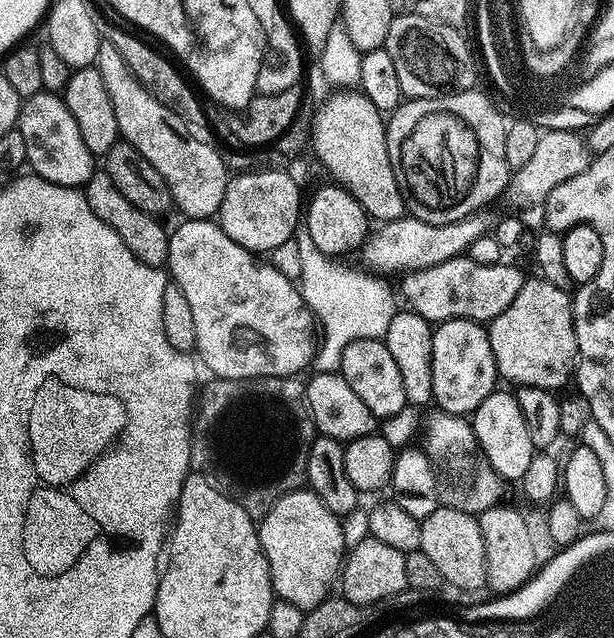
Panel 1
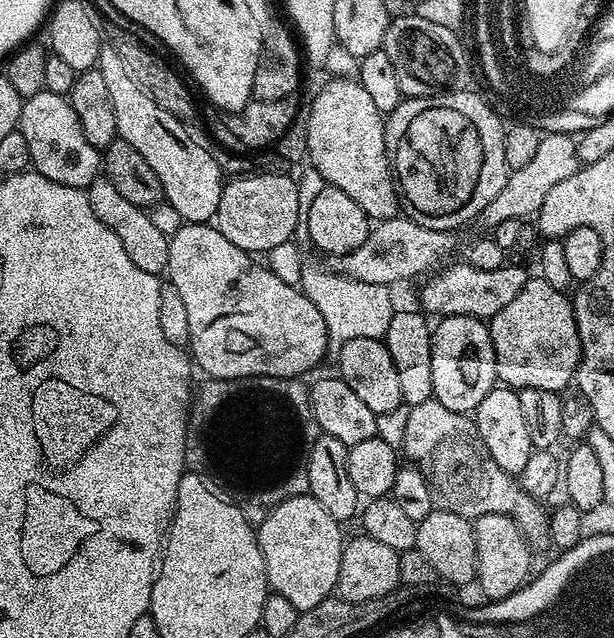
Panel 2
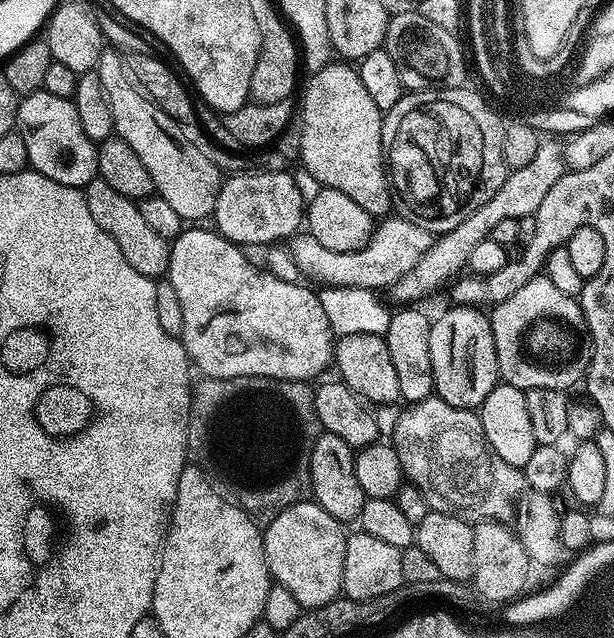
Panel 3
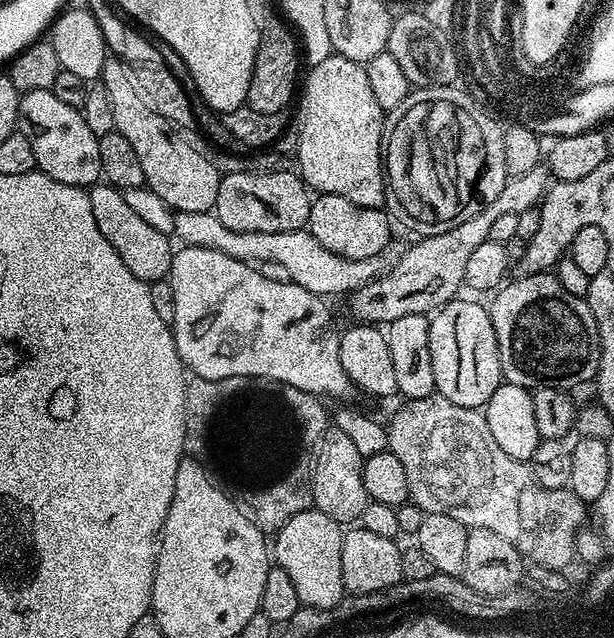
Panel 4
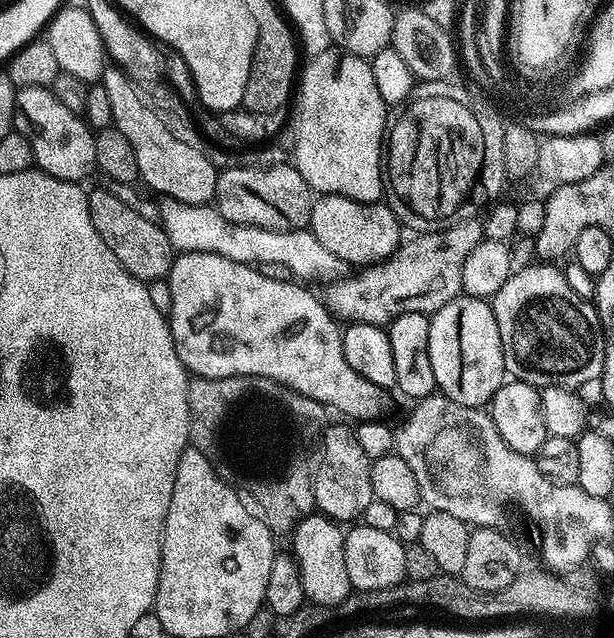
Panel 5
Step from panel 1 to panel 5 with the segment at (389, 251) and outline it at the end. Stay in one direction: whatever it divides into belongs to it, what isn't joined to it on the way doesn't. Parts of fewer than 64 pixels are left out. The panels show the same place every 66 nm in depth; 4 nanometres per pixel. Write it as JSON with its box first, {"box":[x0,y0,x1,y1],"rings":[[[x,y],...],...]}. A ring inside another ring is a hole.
{"box":[159,198,350,282],"rings":[[[167,198],[161,199],[159,223],[170,238],[173,249],[181,252],[209,252],[222,258],[230,258],[239,264],[259,266],[262,263],[275,262],[285,265],[293,271],[295,279],[309,282],[316,278],[331,282],[349,271],[350,266],[342,258],[330,254],[322,242],[310,230],[299,228],[289,232],[255,228],[249,224],[235,224],[226,218],[214,206],[208,204],[187,204]]]}

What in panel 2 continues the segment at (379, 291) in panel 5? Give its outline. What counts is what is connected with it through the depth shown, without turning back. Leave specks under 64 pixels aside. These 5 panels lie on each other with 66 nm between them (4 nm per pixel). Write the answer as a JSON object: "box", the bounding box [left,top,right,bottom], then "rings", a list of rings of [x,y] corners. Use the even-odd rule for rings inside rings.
{"box":[479,132,582,230],"rings":[[[562,132],[541,135],[533,160],[526,162],[526,166],[509,171],[506,186],[502,186],[502,191],[494,197],[494,202],[490,202],[490,206],[486,206],[480,213],[479,223],[489,224],[489,229],[494,230],[507,220],[523,221],[535,217],[546,194],[550,194],[550,190],[554,190],[558,182],[570,178],[570,174],[574,174],[580,167],[582,165],[580,155],[576,153],[576,140],[571,135]]]}

